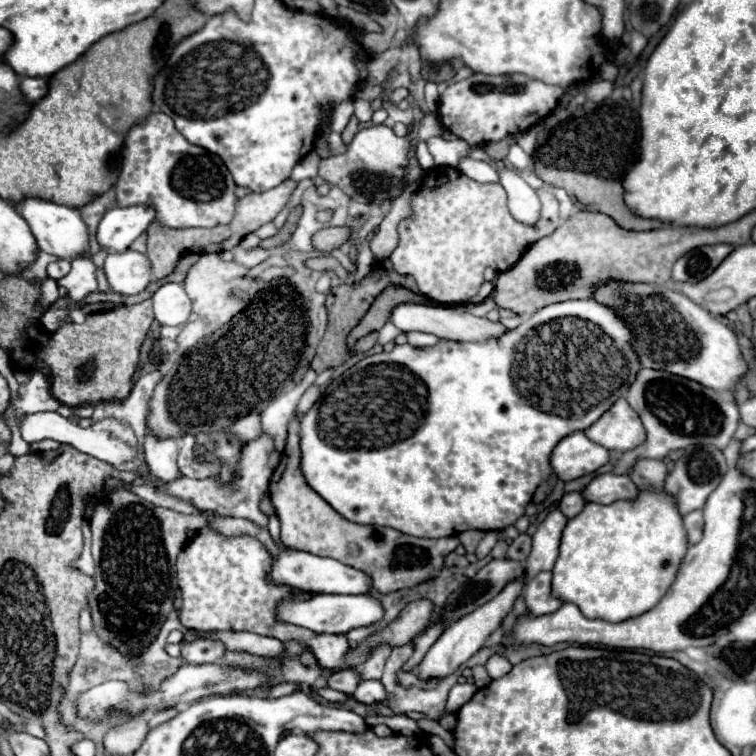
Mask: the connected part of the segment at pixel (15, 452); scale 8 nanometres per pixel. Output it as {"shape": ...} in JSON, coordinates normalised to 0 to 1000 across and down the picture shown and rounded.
{"shape":[[[15,538],[9,541],[9,560],[12,560],[15,570],[17,570],[17,581],[15,581],[12,599],[15,599],[17,604],[28,604],[28,602],[41,599],[41,591],[38,591],[38,589],[36,589],[36,586],[28,581],[28,573],[25,573],[22,560],[20,560],[20,549],[17,549],[17,541],[15,541]]]}

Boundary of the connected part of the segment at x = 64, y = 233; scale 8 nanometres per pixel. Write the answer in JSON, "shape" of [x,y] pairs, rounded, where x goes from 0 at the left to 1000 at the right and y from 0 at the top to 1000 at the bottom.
{"shape":[[[33,263],[33,266],[22,269],[20,276],[38,295],[41,308],[46,311],[54,332],[73,337],[78,343],[118,340],[118,303],[115,303],[115,295],[107,290],[102,276],[73,271],[73,269],[57,266],[57,263]]]}

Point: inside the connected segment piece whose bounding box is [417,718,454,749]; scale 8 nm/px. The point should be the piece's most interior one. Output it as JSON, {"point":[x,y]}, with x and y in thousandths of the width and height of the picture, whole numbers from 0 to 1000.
{"point":[566,960]}

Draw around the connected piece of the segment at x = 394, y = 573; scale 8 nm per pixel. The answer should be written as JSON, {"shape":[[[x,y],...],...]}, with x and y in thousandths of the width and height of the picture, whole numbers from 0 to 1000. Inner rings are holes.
{"shape":[[[390,549],[382,560],[382,578],[372,604],[372,612],[361,623],[356,639],[356,657],[372,689],[372,705],[390,705],[388,713],[377,713],[374,718],[388,721],[396,729],[409,729],[422,737],[440,737],[451,745],[459,745],[470,753],[485,755],[493,766],[493,776],[501,784],[517,784],[525,779],[549,776],[560,769],[567,769],[581,761],[586,750],[589,734],[602,729],[607,713],[602,708],[583,713],[554,713],[544,708],[533,708],[517,697],[488,697],[464,692],[451,684],[422,652],[417,652],[401,623],[398,623],[398,594],[396,594],[396,560],[401,549]]]}

